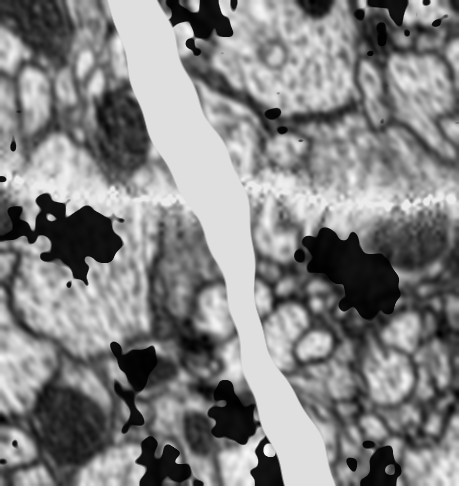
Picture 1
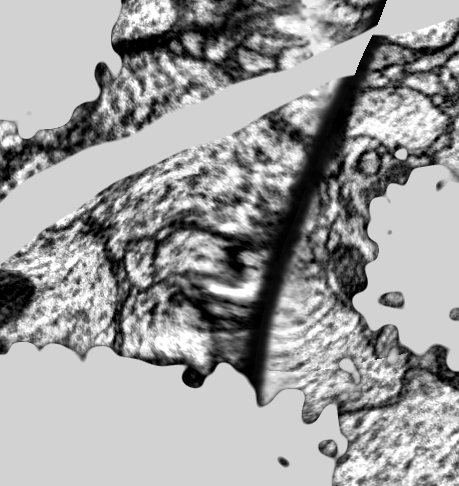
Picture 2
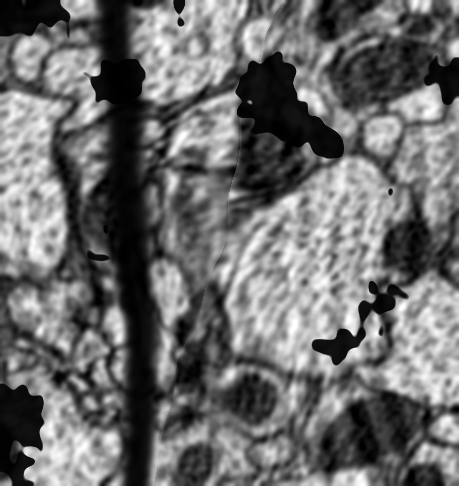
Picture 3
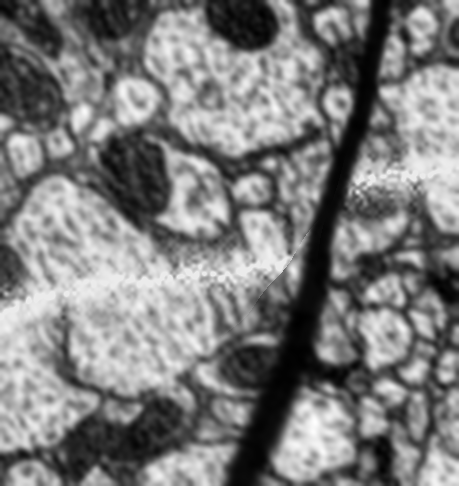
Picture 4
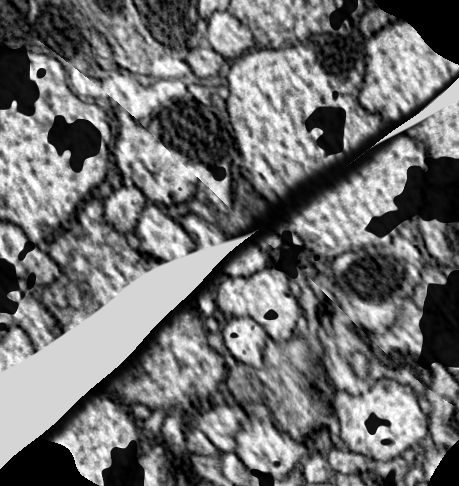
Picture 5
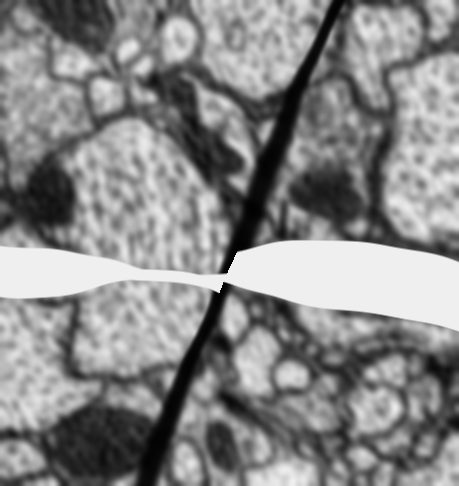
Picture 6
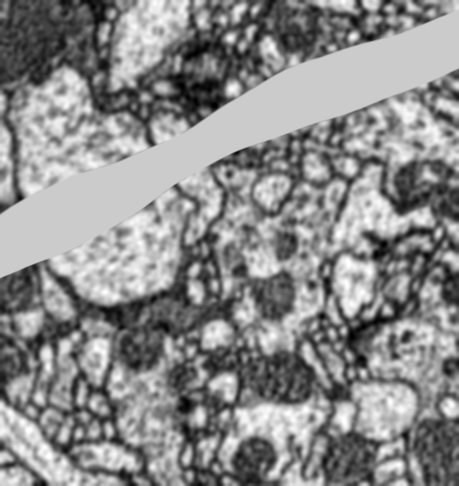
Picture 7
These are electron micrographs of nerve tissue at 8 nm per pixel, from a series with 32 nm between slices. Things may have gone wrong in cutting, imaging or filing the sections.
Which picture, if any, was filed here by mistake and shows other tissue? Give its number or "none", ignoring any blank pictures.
7

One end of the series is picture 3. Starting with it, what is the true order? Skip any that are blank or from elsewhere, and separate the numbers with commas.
3, 1, 6, 4, 5, 2

